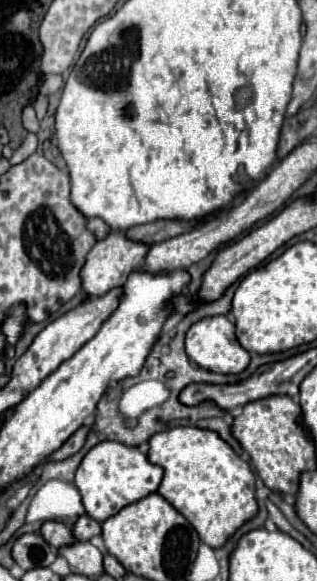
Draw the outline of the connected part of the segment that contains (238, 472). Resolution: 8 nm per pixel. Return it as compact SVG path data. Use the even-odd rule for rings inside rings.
M175 427L161 431L151 437L151 449L147 453L151 463L157 463L165 469L163 481L159 485L159 495L163 495L199 533L199 539L209 547L217 549L223 547L239 527L243 527L249 519L253 519L259 511L257 497L255 497L255 473L251 471L249 463L243 461L227 441L219 437L219 433L199 427Z

